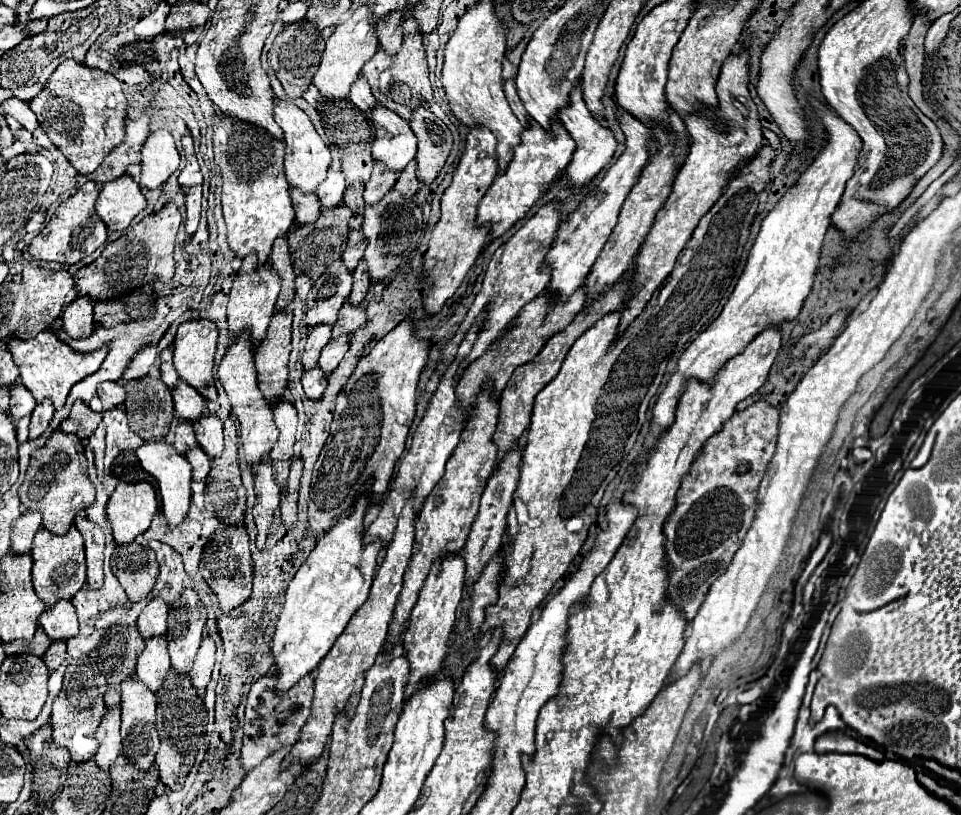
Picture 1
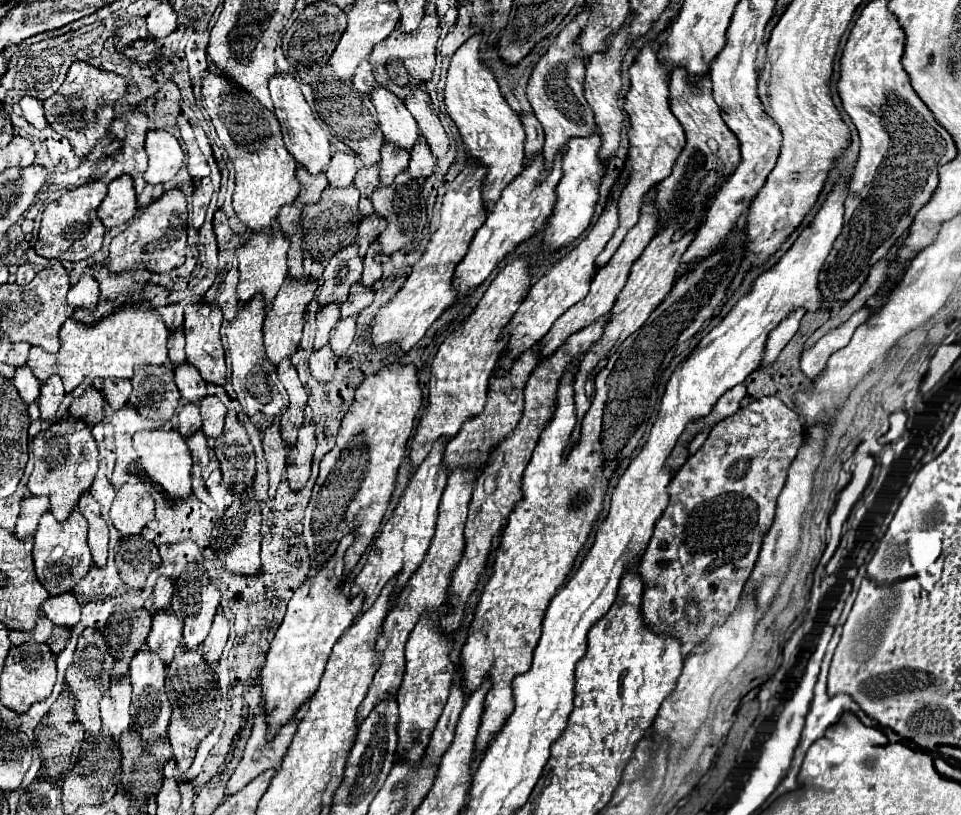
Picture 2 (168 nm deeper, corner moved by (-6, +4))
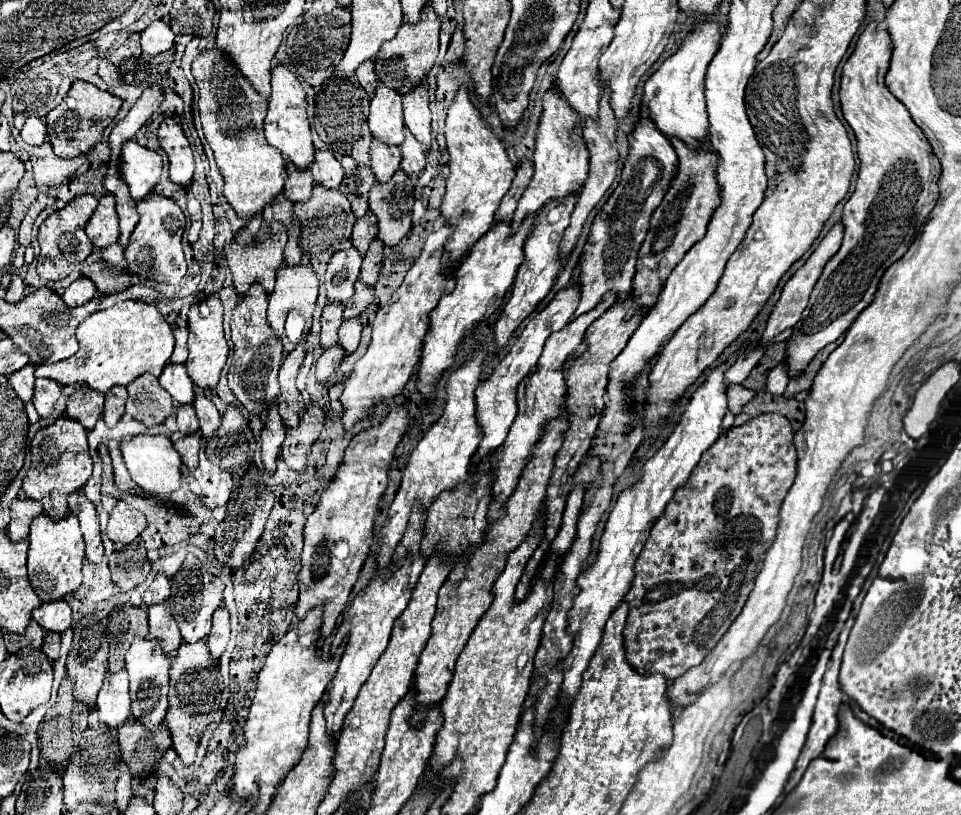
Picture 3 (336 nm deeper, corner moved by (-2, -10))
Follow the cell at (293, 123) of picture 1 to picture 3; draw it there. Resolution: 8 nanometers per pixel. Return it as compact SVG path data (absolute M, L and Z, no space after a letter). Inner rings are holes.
M277 64L271 70L271 98L269 98L269 108L265 116L265 138L297 168L311 166L315 148L311 142L311 130L307 120L307 94L299 84L297 76L285 64Z

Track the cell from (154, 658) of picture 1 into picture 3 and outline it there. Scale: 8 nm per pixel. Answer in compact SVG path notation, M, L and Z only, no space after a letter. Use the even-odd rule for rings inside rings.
M167 602L149 608L149 632L153 638L159 638L163 642L163 650L169 658L175 656L177 648L181 646L181 632L173 614L169 612Z

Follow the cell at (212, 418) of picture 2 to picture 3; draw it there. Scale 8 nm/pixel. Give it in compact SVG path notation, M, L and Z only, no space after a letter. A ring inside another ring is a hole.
M195 386L195 400L193 406L197 410L197 418L201 422L201 436L203 438L211 438L215 434L215 430L221 424L221 414L217 412L215 404L205 396L205 392L201 388Z

